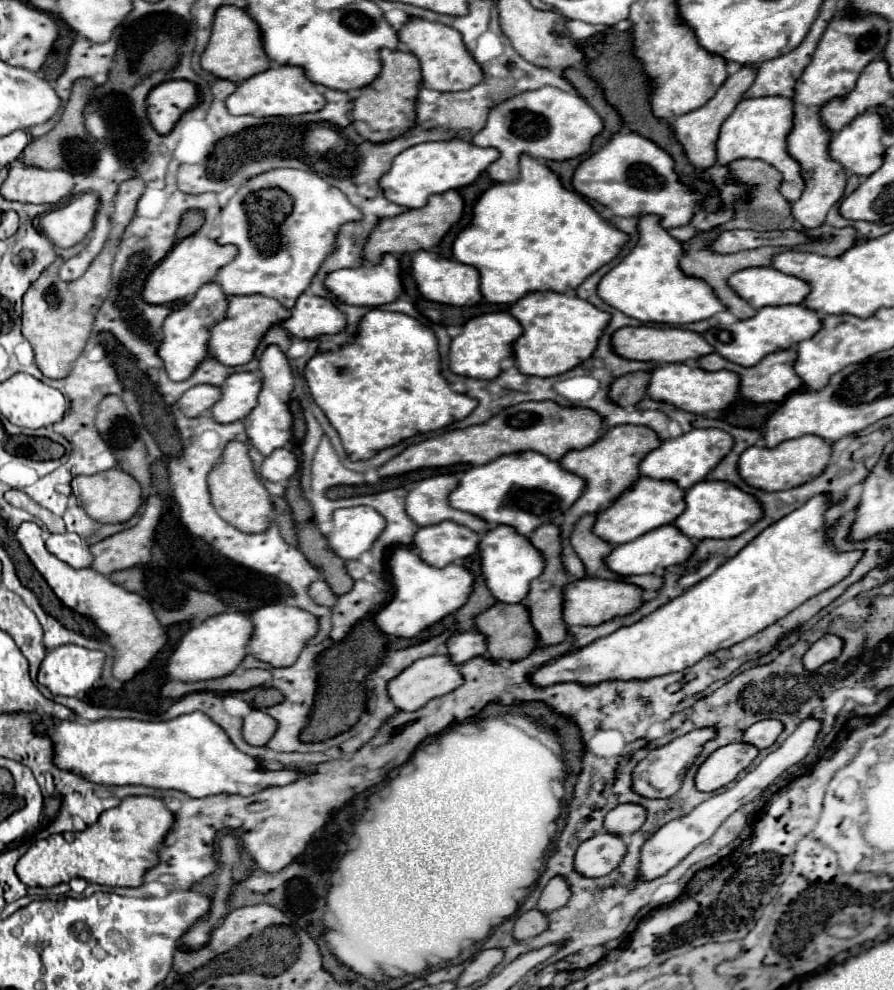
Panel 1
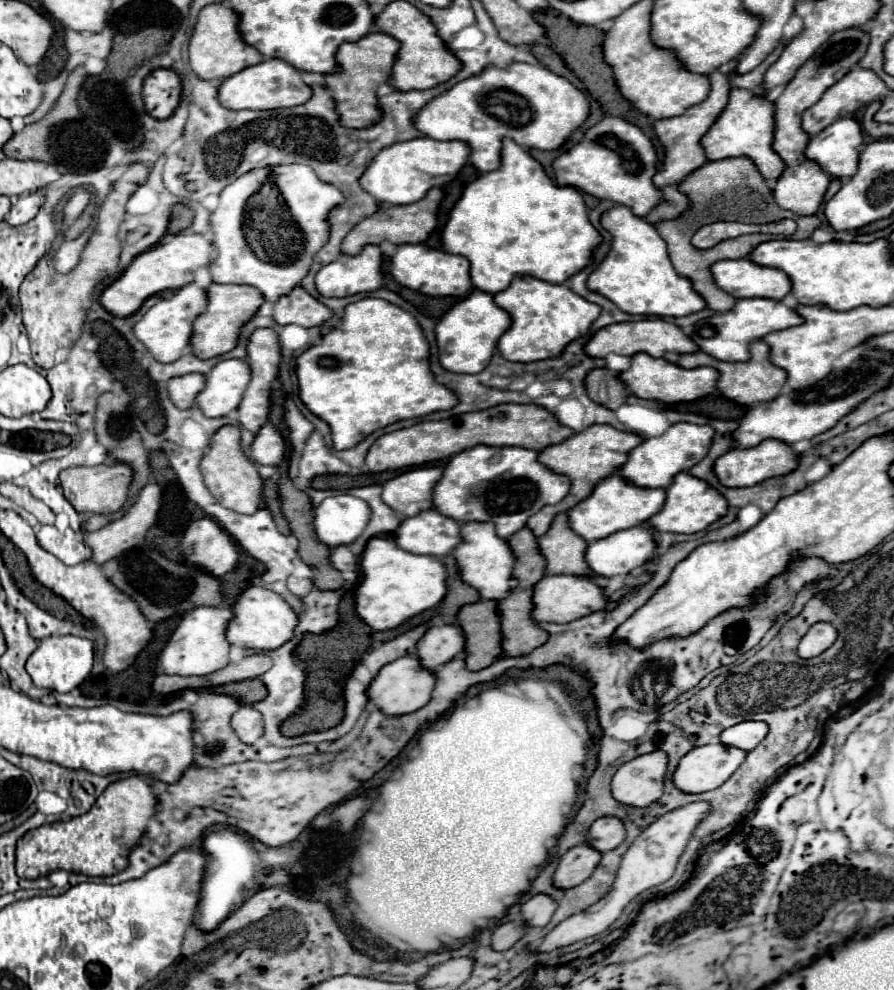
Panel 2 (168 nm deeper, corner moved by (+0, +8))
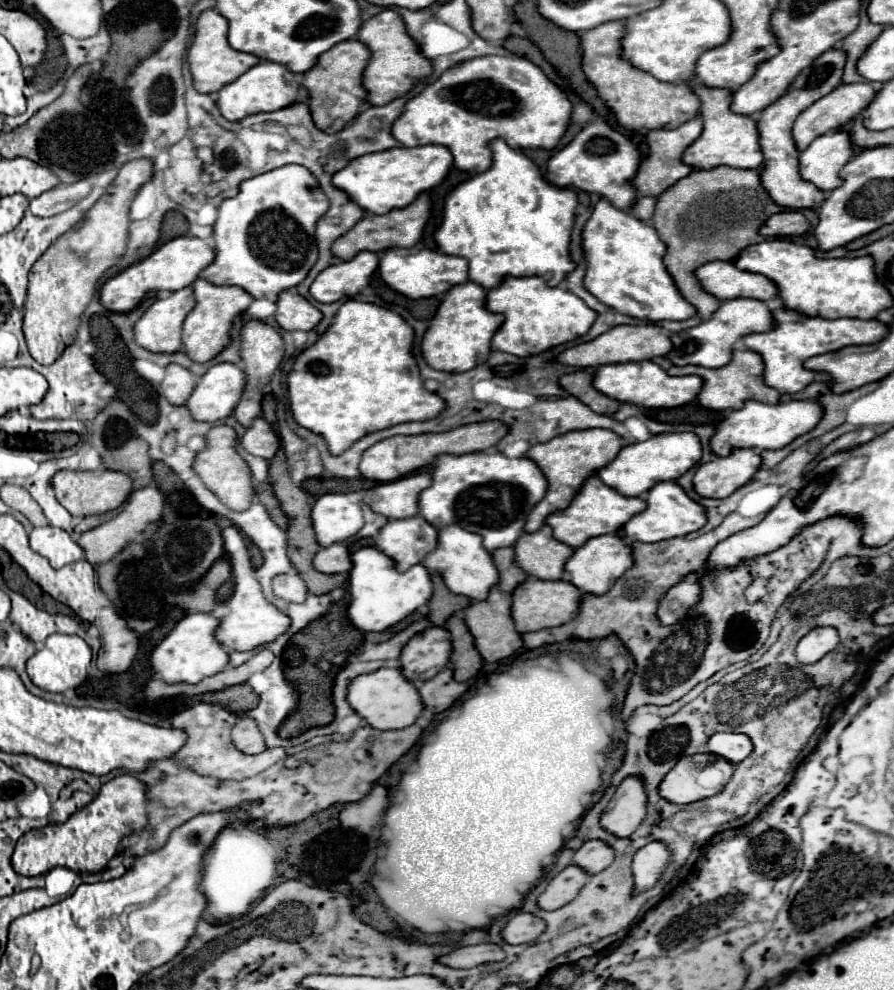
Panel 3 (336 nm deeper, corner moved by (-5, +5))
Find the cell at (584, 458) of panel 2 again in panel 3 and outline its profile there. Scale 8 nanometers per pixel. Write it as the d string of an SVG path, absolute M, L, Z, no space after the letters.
M608 429L570 431L570 433L564 433L564 435L558 435L556 439L550 439L548 443L532 445L526 451L524 457L532 459L540 467L540 471L544 473L544 477L548 481L548 491L546 491L544 499L540 503L536 503L536 507L530 511L530 515L526 519L526 525L524 525L524 531L526 533L538 531L544 525L544 519L550 513L568 507L568 503L578 493L578 489L582 487L582 483L592 473L596 473L600 467L608 465L618 455L620 449L622 449L622 439L616 433L608 431Z

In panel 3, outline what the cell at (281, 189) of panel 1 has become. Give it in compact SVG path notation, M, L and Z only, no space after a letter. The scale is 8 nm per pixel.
M284 165L264 175L252 177L240 185L240 193L232 199L224 199L218 207L218 221L214 225L214 249L216 259L208 265L200 277L212 285L236 285L250 293L254 299L276 301L278 293L296 287L312 269L318 259L318 247L314 243L316 221L328 211L328 199L320 191L314 175L300 165Z

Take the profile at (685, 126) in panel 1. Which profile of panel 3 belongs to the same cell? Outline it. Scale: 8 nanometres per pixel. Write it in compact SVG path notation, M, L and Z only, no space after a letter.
M694 117L692 121L676 127L676 129L654 129L654 131L648 131L646 133L646 143L648 143L648 153L646 157L640 161L640 167L634 175L634 179L630 181L630 185L636 189L638 195L652 195L652 197L658 197L664 189L668 189L670 185L674 185L678 179L686 177L692 167L684 165L680 161L684 149L694 143L698 139L698 135L702 133L702 121L700 117Z

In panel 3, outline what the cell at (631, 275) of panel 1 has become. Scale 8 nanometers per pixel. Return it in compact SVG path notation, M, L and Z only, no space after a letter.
M600 197L580 237L586 259L584 287L588 287L602 303L608 303L608 307L622 315L644 321L682 321L696 315L696 309L680 295L680 291L676 291L676 285L662 263L666 247L652 225L616 209L608 199Z

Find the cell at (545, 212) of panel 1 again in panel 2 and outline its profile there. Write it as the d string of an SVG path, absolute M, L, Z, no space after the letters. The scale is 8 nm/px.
M511 138L503 140L501 166L479 176L463 190L461 200L451 210L449 222L443 228L443 248L471 262L471 282L477 290L487 294L503 292L515 276L533 276L551 284L563 284L575 276L575 272L591 264L593 250L601 242L603 236L591 224L581 192L571 186L557 186L541 164Z

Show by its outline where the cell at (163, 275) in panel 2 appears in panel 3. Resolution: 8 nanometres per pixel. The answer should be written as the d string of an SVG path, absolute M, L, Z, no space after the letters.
M188 235L176 237L176 239L160 245L150 257L146 257L146 259L130 265L128 269L124 269L122 273L110 277L100 291L100 301L110 311L128 313L142 301L142 297L148 291L178 291L178 289L190 287L198 279L200 271L212 263L212 259L214 259L214 249L208 241L198 239L198 237L188 237Z

